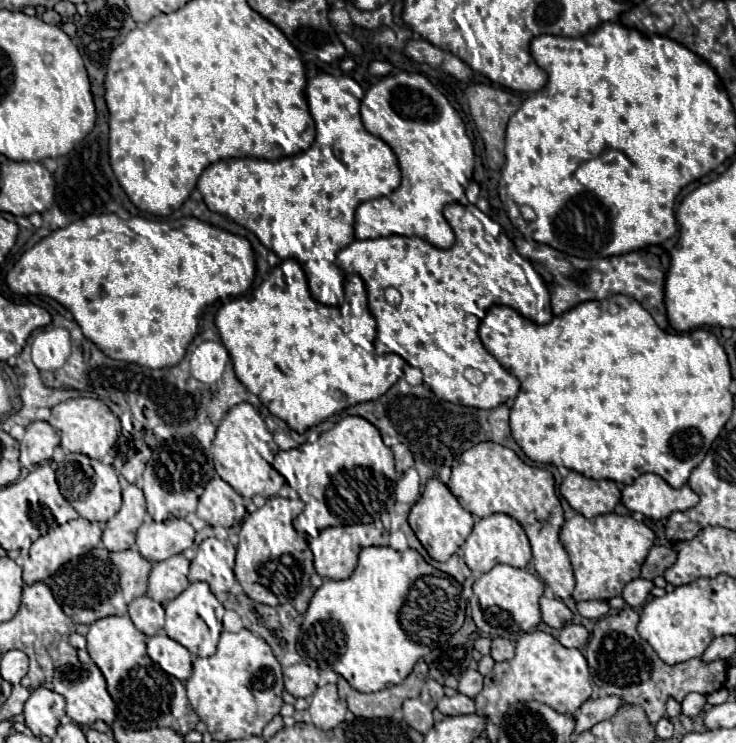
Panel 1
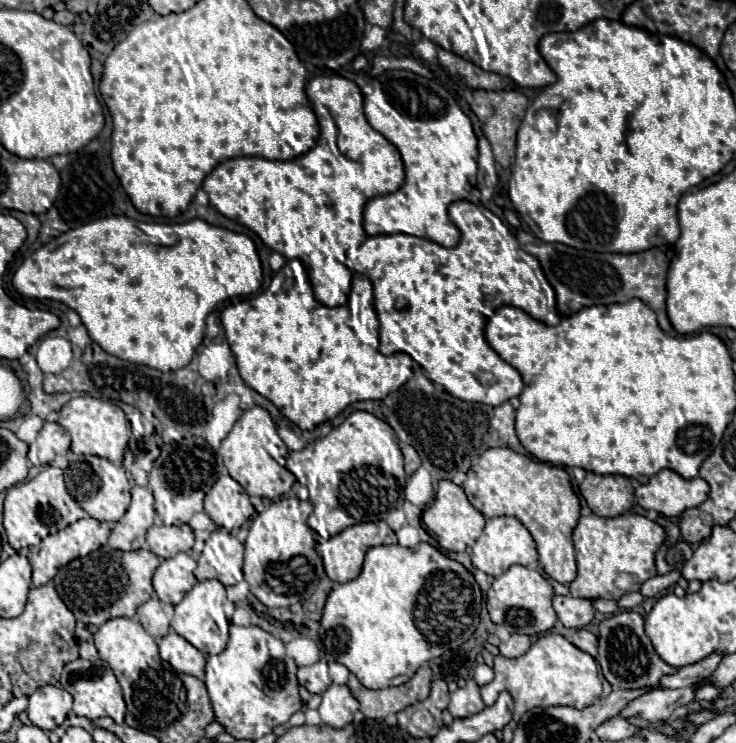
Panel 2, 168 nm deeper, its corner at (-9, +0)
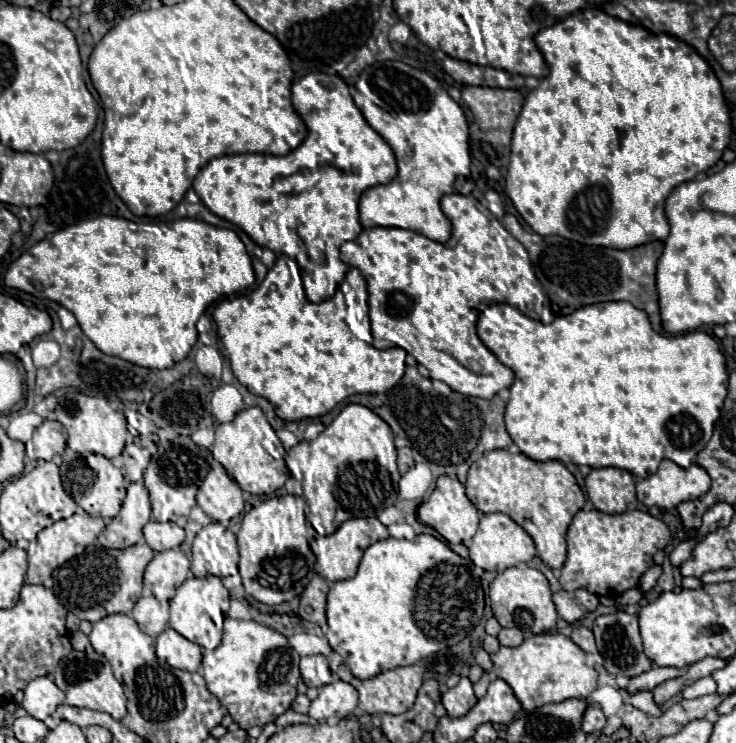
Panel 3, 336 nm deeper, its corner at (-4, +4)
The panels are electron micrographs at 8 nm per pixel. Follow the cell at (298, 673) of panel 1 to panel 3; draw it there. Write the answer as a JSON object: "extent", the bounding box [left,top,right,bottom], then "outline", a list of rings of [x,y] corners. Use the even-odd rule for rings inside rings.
{"extent":[301,654,333,688],"outline":[[[317,654],[317,656],[305,656],[301,658],[301,678],[307,686],[321,688],[333,680],[327,658]]]}

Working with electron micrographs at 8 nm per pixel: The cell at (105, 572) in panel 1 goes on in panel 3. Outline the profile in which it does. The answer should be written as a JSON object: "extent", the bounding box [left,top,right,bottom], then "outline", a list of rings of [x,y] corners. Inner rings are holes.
{"extent":[53,544,155,622],"outline":[[[135,544],[135,546],[129,546],[125,550],[107,550],[101,546],[89,546],[89,548],[85,548],[83,554],[71,558],[69,562],[65,562],[63,566],[59,566],[53,572],[57,596],[65,604],[65,608],[69,608],[69,612],[73,612],[81,620],[97,622],[109,614],[129,614],[141,596],[143,572],[145,572],[145,566],[149,564],[149,560],[153,556],[155,556],[155,552],[147,544]]]}

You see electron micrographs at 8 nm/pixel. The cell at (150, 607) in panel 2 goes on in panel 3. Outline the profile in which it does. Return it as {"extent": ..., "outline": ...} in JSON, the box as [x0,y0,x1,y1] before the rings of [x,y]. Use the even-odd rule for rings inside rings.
{"extent":[131,585,167,638],"outline":[[[143,585],[143,593],[141,598],[137,600],[131,616],[135,618],[135,622],[139,624],[139,628],[149,634],[151,638],[157,638],[159,632],[163,632],[167,628],[167,614],[161,610],[161,604],[155,600],[155,596]]]}

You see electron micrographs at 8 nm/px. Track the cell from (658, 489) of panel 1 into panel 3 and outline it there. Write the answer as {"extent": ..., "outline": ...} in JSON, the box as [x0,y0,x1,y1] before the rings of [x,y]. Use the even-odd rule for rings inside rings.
{"extent":[637,460,711,510],"outline":[[[661,460],[655,474],[637,480],[637,498],[645,506],[671,510],[681,502],[703,496],[709,488],[711,478],[699,464],[681,468],[673,460]]]}

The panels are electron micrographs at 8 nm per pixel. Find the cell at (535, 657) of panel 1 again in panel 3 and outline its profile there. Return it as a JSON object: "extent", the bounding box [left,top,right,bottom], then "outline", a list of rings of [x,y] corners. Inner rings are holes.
{"extent":[473,632,597,710],"outline":[[[553,632],[553,634],[537,634],[515,648],[501,646],[497,654],[491,656],[495,668],[481,676],[477,684],[473,684],[475,696],[483,698],[487,686],[495,678],[503,678],[523,704],[523,710],[535,710],[539,706],[551,702],[563,702],[569,698],[589,698],[591,692],[597,688],[597,672],[595,668],[587,666],[585,652],[567,636]]]}

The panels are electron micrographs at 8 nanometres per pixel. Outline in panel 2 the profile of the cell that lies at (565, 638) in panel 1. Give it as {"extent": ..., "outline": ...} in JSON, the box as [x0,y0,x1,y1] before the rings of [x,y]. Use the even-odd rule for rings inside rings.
{"extent":[572,628,598,656],"outline":[[[580,628],[580,630],[576,630],[576,632],[572,634],[572,644],[574,644],[574,646],[578,646],[580,650],[588,652],[590,656],[596,656],[598,638],[596,638],[596,636],[594,636],[590,630],[586,630],[586,628]]]}

